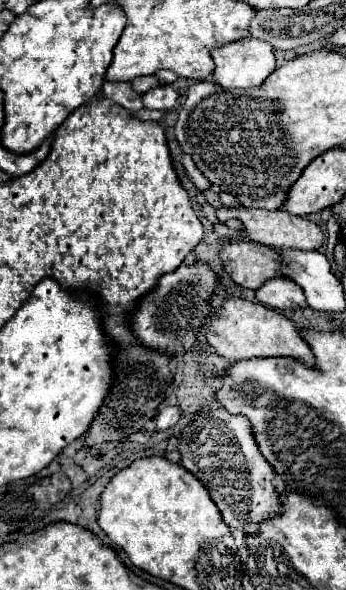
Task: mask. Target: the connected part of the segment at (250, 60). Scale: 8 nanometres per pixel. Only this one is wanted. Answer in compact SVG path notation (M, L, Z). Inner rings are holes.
M243 37L217 47L213 53L213 79L221 87L259 87L275 69L275 55L269 43Z

